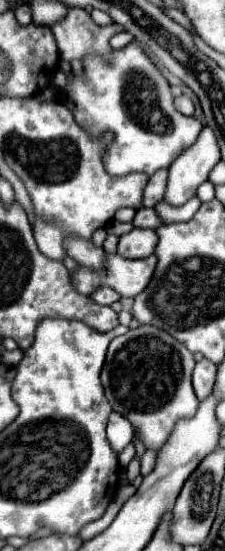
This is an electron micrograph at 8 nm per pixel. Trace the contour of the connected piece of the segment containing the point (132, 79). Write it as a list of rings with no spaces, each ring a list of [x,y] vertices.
[[[127,44],[115,50],[113,62],[89,58],[89,62],[83,62],[83,68],[83,78],[69,74],[69,86],[61,90],[59,102],[69,106],[77,122],[91,134],[113,132],[113,142],[105,152],[105,168],[109,174],[123,176],[129,172],[145,172],[151,176],[161,168],[169,168],[171,162],[199,138],[203,124],[173,108],[169,82],[139,46]]]

